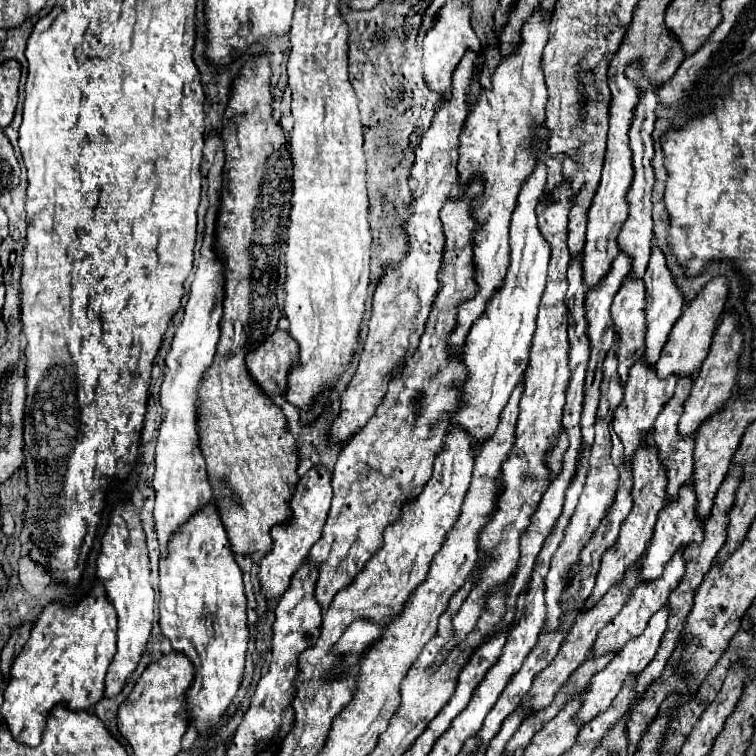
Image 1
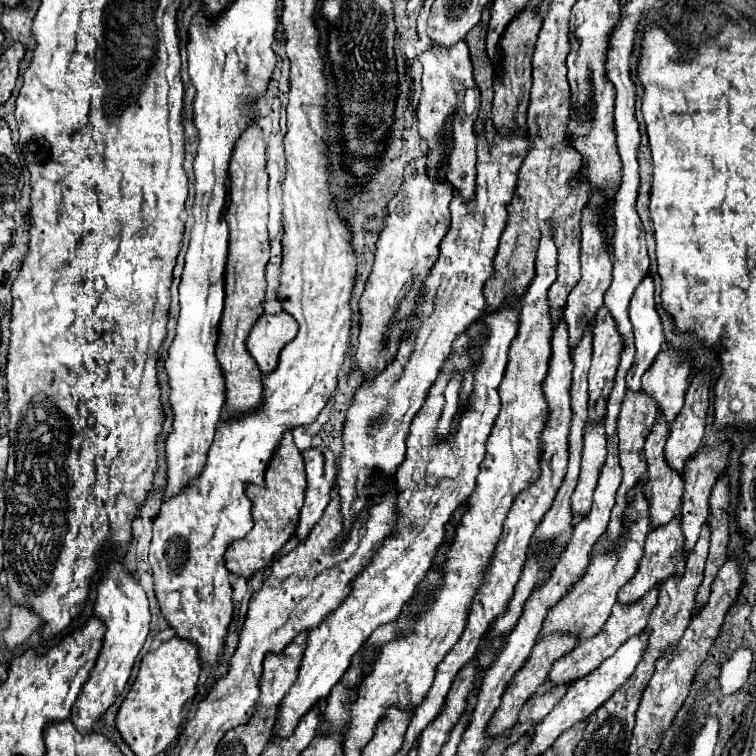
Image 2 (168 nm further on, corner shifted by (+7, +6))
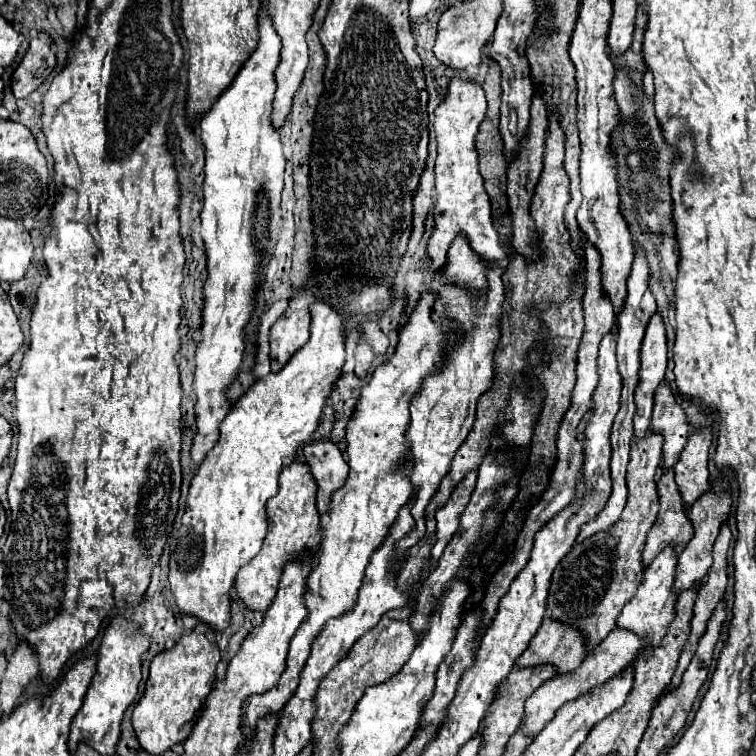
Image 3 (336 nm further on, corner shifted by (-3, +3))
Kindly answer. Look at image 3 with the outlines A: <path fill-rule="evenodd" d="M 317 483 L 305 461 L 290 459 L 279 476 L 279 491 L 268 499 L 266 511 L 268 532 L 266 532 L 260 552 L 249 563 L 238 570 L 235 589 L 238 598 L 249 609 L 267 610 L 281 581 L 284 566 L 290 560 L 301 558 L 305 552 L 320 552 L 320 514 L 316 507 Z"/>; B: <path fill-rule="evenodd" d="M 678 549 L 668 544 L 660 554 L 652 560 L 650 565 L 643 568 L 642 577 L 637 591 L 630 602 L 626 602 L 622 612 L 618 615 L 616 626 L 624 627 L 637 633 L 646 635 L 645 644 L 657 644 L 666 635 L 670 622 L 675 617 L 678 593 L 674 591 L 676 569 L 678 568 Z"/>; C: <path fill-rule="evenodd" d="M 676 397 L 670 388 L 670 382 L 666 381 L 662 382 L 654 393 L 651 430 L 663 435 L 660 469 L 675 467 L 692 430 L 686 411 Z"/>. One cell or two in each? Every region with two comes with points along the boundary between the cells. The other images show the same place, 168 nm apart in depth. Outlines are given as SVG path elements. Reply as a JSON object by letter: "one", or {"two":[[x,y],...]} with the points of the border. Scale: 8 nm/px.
{"A":"one","B":"one","C":"one"}

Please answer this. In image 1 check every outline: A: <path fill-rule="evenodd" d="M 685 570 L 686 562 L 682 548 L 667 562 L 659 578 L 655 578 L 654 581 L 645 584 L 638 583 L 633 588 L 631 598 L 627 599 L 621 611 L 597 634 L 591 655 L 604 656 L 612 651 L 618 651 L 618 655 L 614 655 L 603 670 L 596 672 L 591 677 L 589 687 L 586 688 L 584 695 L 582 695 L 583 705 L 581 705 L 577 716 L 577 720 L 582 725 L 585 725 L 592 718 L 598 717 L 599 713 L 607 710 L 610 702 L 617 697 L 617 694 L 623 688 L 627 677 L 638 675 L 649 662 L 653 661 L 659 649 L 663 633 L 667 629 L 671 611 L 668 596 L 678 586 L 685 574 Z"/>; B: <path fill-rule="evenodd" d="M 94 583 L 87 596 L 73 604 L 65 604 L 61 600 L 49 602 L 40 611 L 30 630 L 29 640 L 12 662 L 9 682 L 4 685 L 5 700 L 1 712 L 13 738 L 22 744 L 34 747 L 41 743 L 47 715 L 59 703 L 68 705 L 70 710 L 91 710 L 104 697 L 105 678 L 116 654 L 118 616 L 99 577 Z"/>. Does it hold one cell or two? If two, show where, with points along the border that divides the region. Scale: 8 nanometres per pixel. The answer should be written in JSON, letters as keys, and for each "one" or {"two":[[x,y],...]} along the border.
{"A":{"two":[[667,603],[648,620],[644,629],[638,635],[630,639],[618,651]]},"B":"one"}

